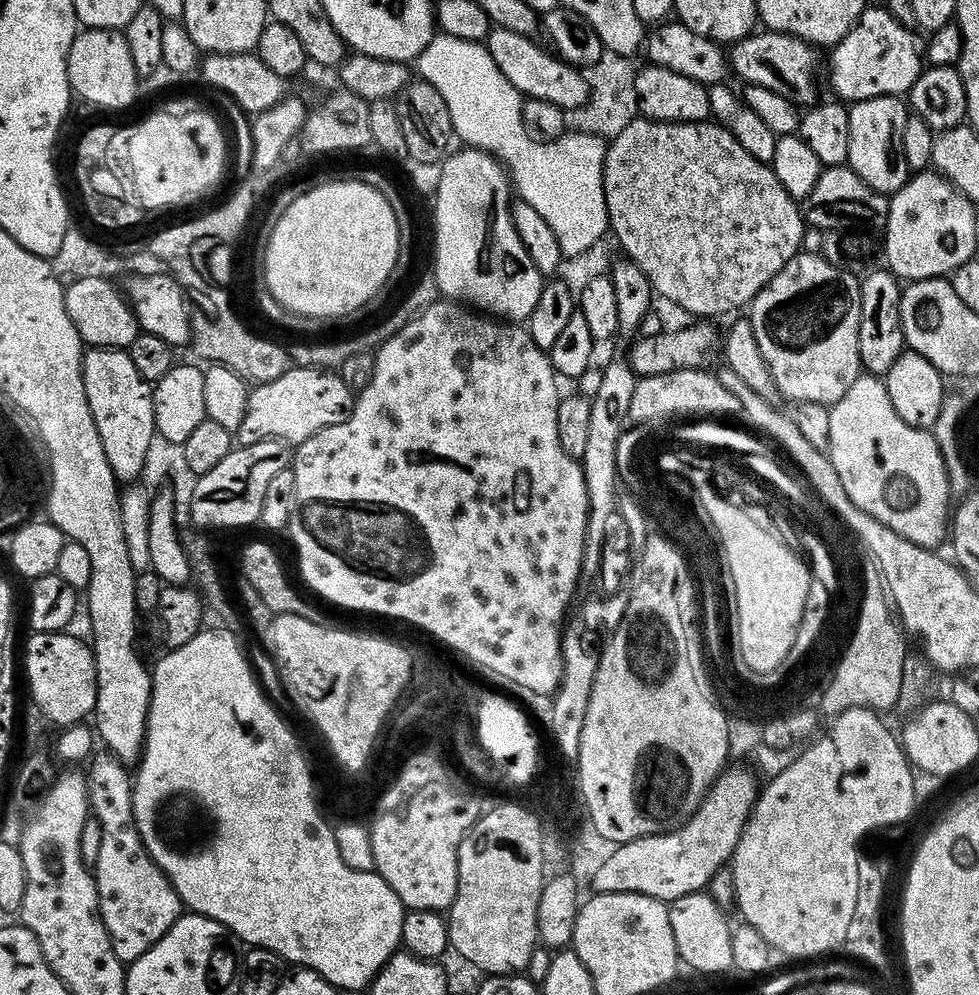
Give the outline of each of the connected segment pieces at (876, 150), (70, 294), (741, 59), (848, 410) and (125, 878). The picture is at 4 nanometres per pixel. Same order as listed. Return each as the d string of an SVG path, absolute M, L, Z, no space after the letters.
M875 96L855 101L849 107L848 113L850 114L850 154L847 167L852 168L854 174L858 174L858 178L862 178L862 182L866 182L866 186L874 190L885 194L898 191L908 181L910 175L908 163L900 149L902 126L906 126L906 118L910 115L905 101L899 96Z
M103 276L73 280L64 289L63 301L66 303L66 312L85 345L127 349L140 333L139 324L123 291L119 291L110 281L109 277Z
M760 30L753 35L743 36L741 40L737 40L735 44L731 45L728 62L731 75L737 76L740 82L754 86L766 86L766 90L774 90L774 94L782 94L782 98L790 98L790 102L794 102L798 106L811 106L817 103L816 87L819 86L822 76L822 56L820 60L820 56L816 52L819 51L813 45L807 44L805 40L797 36Z
M860 375L850 390L842 394L839 402L831 405L830 446L826 455L832 461L834 470L838 470L838 478L842 478L842 486L854 506L878 518L878 522L890 526L890 530L918 546L936 550L943 540L945 543L950 532L950 489L940 447L931 431L915 428L898 418L881 377Z
M100 750L91 757L92 765L86 768L88 781L88 802L91 815L96 816L101 823L101 846L98 851L97 862L94 865L96 877L96 903L100 905L100 921L106 926L106 930L112 939L114 954L125 962L131 962L142 958L170 926L174 926L176 919L182 915L180 895L174 890L174 886L166 878L166 874L150 858L145 850L144 843L138 832L138 826L134 822L134 810L132 809L132 782L133 773L115 754L107 750Z

